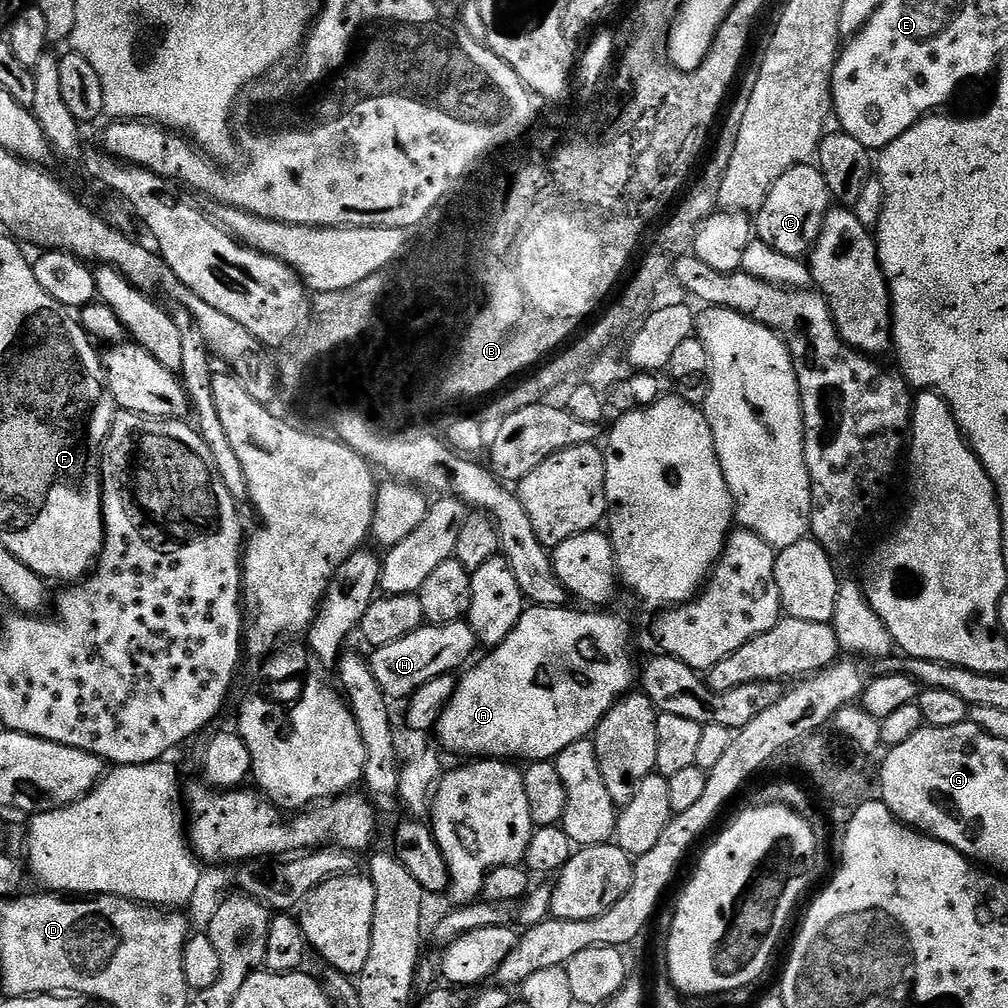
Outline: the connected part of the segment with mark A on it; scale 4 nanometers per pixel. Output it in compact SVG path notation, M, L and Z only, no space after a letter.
M572 606L562 608L525 607L519 622L514 626L514 630L510 630L508 637L497 648L491 649L487 653L488 657L477 668L469 667L463 673L465 676L459 677L456 687L452 690L452 697L445 704L444 713L441 714L434 727L434 736L440 739L441 746L448 752L461 752L464 758L495 758L509 762L521 762L520 760L531 762L533 760L552 760L562 750L566 750L566 746L591 737L597 726L600 725L600 719L616 705L616 701L621 696L633 687L634 668L632 672L632 660L628 657L627 622L620 616L611 616L608 610L584 611L588 612L575 612Z

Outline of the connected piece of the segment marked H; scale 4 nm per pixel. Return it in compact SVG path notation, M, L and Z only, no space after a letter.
M464 620L449 624L425 623L418 630L406 634L406 638L398 638L398 642L390 642L390 646L375 649L370 663L374 678L378 686L382 686L385 696L404 702L414 694L414 690L418 690L418 686L426 686L430 678L438 678L447 672L455 673L456 668L463 669L475 648L478 648L476 635Z

